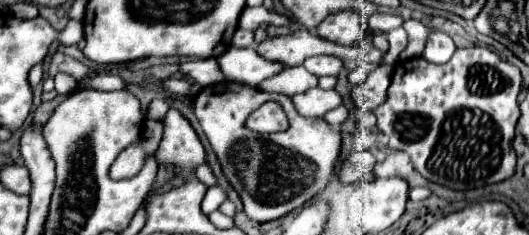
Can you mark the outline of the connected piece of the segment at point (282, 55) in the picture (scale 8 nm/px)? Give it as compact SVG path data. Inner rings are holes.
M298 30L294 34L280 36L280 38L268 38L256 46L256 52L266 60L280 62L284 66L300 66L306 58L316 56L316 54L332 54L332 56L350 58L350 60L356 60L360 56L374 64L382 64L382 56L384 56L374 46L360 48L354 44L354 46L346 48L340 44L324 42L320 36L316 36L308 30Z

